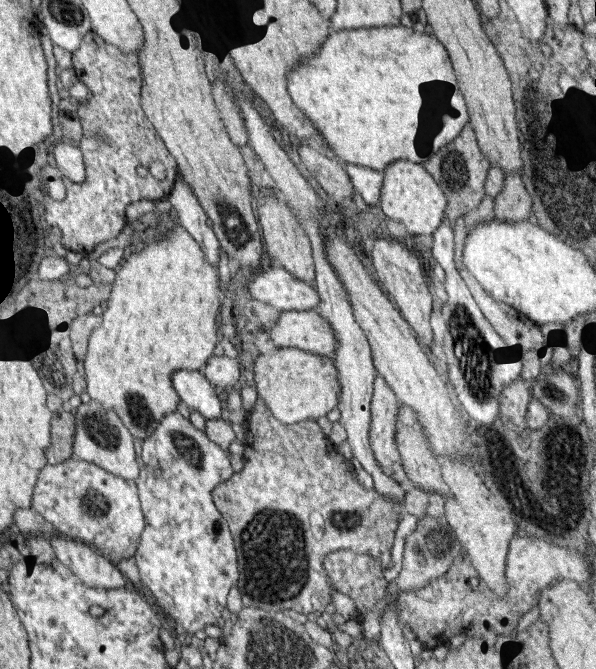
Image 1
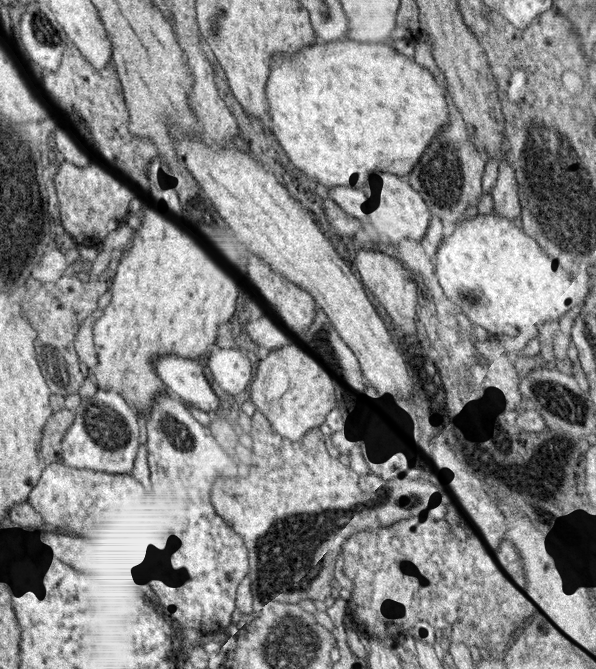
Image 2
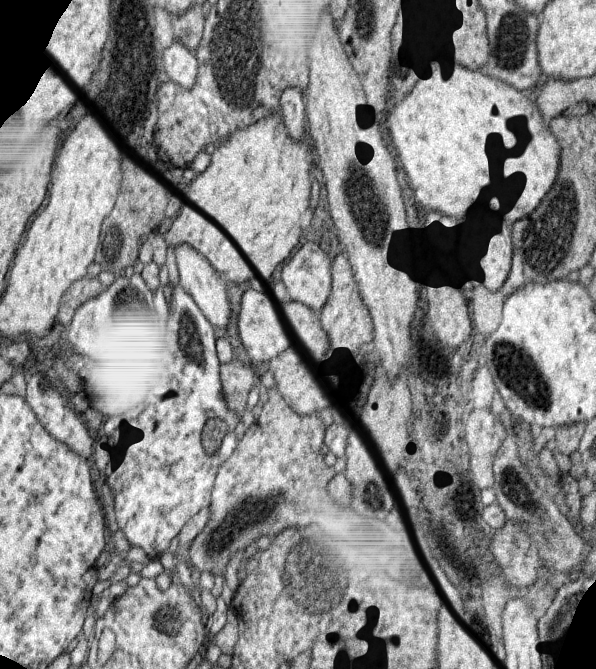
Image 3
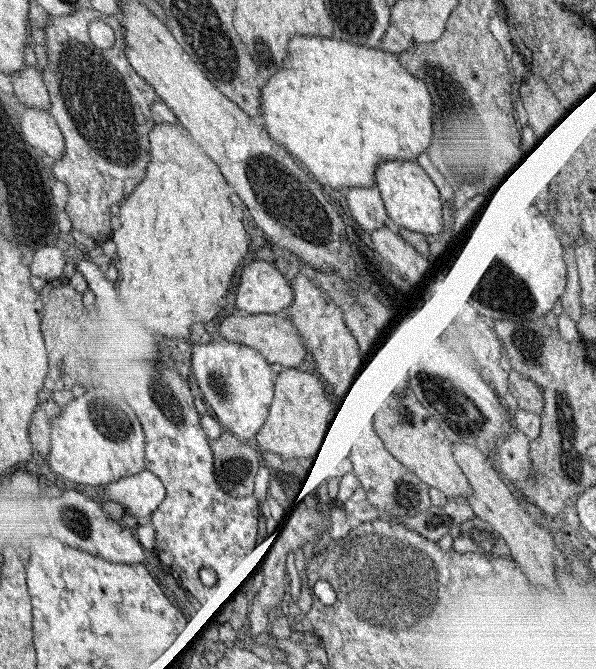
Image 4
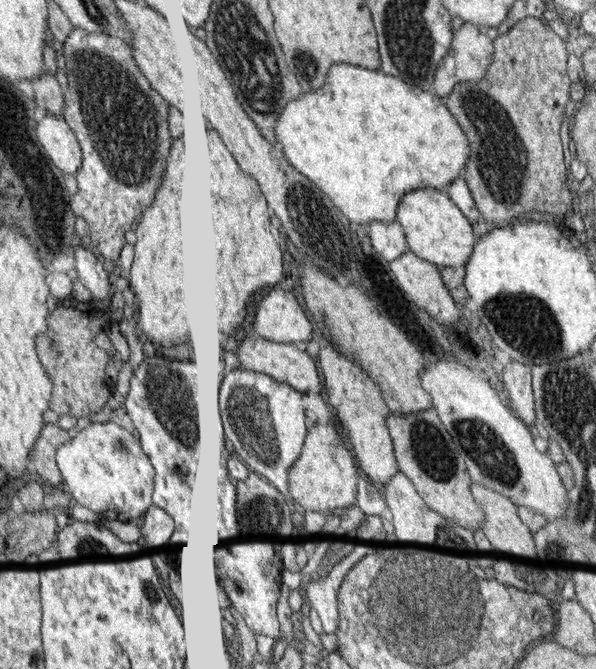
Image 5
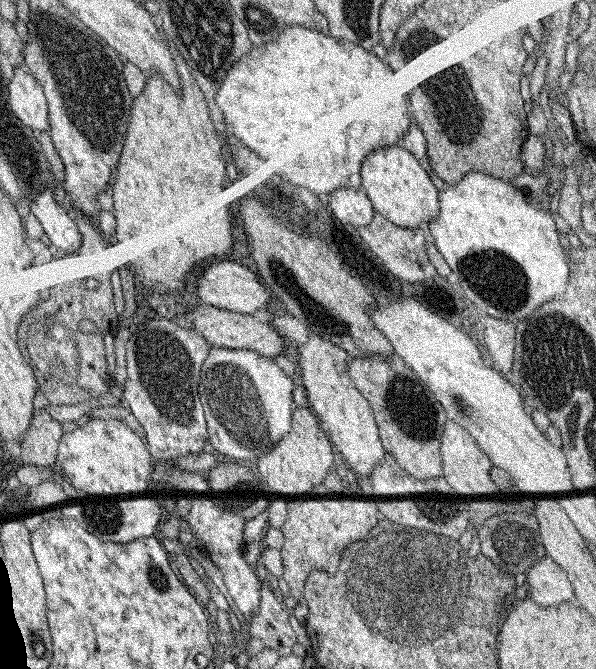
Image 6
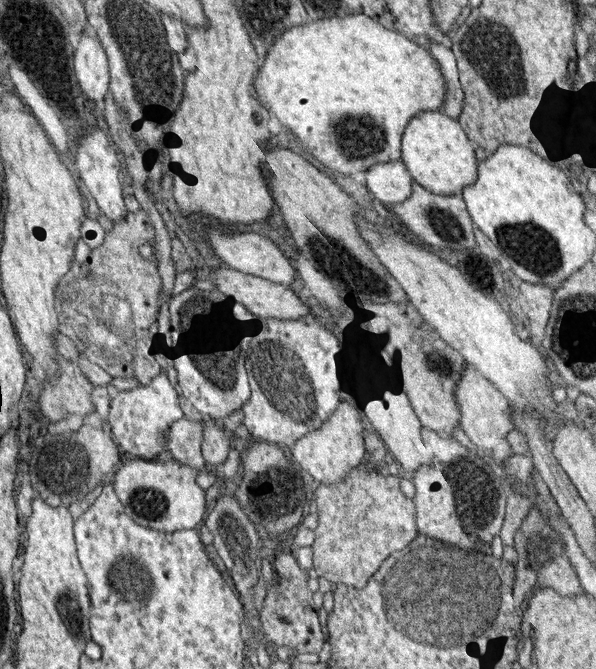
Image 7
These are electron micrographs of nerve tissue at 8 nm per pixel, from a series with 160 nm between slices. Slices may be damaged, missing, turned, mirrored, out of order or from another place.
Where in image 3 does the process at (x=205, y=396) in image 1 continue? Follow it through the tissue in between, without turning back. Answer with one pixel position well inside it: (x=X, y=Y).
(x=198, y=277)

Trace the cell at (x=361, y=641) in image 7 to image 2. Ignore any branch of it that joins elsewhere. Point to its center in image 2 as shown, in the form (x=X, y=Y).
(x=482, y=591)

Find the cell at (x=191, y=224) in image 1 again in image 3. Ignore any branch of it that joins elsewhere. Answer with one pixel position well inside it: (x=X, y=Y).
(x=293, y=107)

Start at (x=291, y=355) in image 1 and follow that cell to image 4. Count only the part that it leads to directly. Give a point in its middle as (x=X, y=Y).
(x=295, y=427)

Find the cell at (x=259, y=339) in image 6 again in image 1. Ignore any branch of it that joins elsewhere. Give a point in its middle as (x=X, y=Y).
(x=308, y=331)

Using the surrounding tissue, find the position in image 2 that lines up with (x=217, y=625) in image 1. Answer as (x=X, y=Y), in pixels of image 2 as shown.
(x=216, y=627)

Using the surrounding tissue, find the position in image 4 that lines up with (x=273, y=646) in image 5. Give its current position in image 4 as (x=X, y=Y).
(x=231, y=629)

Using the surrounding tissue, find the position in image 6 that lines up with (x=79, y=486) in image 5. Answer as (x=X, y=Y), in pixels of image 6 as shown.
(x=78, y=476)

